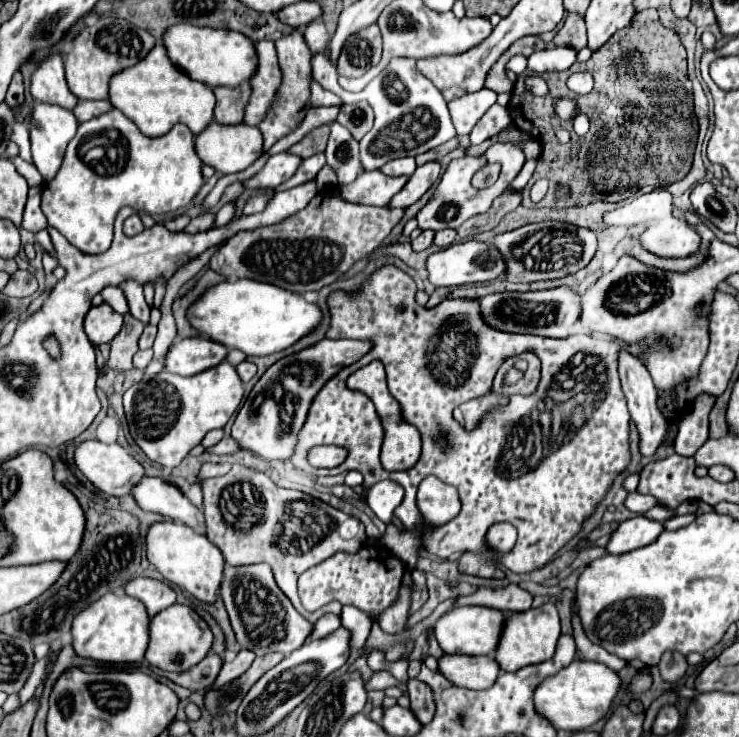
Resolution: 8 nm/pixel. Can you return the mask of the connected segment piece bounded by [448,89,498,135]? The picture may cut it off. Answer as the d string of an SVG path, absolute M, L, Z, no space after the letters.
M480 89L478 93L450 101L448 107L450 107L452 121L456 125L457 135L469 135L478 117L482 117L486 109L496 103L496 97L498 97L496 91Z

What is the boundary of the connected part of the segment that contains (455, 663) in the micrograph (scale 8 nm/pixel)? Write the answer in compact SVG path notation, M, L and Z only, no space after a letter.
M444 655L438 665L448 681L466 689L488 689L500 673L500 665L490 655Z

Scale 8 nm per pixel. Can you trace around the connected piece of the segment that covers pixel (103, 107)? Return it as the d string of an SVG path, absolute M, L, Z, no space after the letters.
M80 101L72 113L82 123L82 121L88 121L88 119L92 119L96 115L102 115L108 109L112 111L112 103L110 101Z

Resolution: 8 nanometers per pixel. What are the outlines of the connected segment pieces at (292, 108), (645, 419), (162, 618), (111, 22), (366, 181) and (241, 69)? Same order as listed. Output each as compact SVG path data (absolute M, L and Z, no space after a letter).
M294 31L282 39L278 39L276 43L276 51L278 51L278 59L280 59L280 69L282 69L282 85L276 97L276 103L272 103L272 107L268 109L268 115L258 123L258 129L264 135L264 149L268 151L278 139L286 137L288 133L292 133L294 129L298 129L298 125L302 123L306 111L310 109L310 83L312 83L312 67L310 67L310 49L300 33Z
M620 349L620 355L618 355L618 373L620 373L622 391L626 395L632 421L636 423L636 427L640 431L640 453L644 457L652 457L656 453L656 449L662 445L664 431L670 425L670 421L664 419L664 413L658 407L658 391L656 391L656 387L652 383L652 377L650 377L648 369L644 367L644 363L636 355L628 353L626 349Z
M170 605L150 619L150 645L146 661L164 671L188 671L200 663L212 647L212 631L188 605Z
M100 17L96 25L80 31L80 35L74 39L74 49L66 55L64 67L66 67L66 81L70 91L78 99L108 99L108 83L112 75L144 59L154 47L154 43L156 39L148 31L124 19Z
M364 171L356 177L354 183L338 187L338 195L354 201L354 203L366 203L366 205L388 205L390 199L406 185L408 177L390 177L382 171Z
M174 25L164 33L164 47L172 63L176 63L184 73L208 87L236 87L252 79L256 73L256 49L252 39L240 35L238 31L194 27L194 25Z

